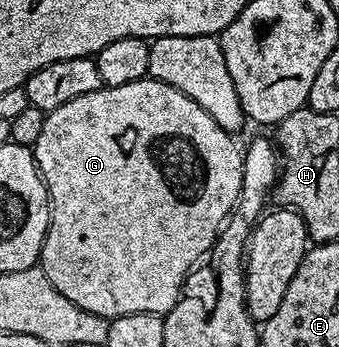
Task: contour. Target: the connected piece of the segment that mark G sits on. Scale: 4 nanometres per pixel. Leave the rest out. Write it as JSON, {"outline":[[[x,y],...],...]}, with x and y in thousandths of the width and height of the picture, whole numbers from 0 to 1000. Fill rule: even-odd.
{"outline":[[[431,228],[398,239],[363,239],[363,251],[301,251],[268,262],[268,274],[233,274],[209,297],[186,297],[162,320],[133,329],[127,378],[115,406],[94,424],[97,452],[109,461],[109,487],[133,519],[145,553],[145,660],[133,671],[133,697],[121,715],[115,772],[150,804],[150,816],[209,873],[245,885],[295,914],[339,916],[401,902],[472,902],[493,908],[522,882],[522,865],[540,850],[546,795],[581,749],[602,744],[640,695],[652,651],[699,585],[717,516],[717,429],[696,418],[690,398],[587,297],[552,285],[540,262],[516,262],[478,233]]]}

